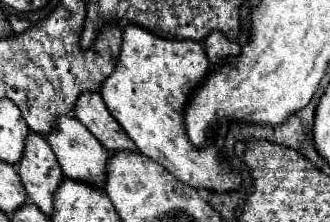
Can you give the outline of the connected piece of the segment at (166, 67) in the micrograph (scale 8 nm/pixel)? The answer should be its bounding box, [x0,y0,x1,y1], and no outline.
[99,25,241,191]

